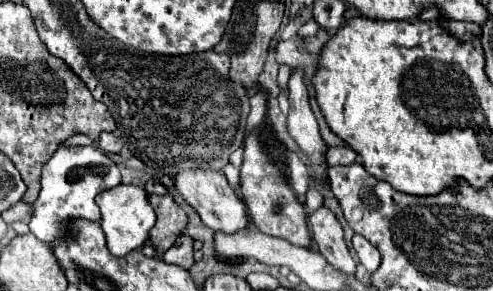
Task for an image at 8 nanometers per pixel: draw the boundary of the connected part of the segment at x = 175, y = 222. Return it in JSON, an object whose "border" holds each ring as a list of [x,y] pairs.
{"border":[[[151,194],[149,204],[157,214],[157,222],[149,232],[149,240],[157,248],[157,256],[161,256],[181,236],[181,230],[185,230],[187,214],[179,208],[171,194]]]}

